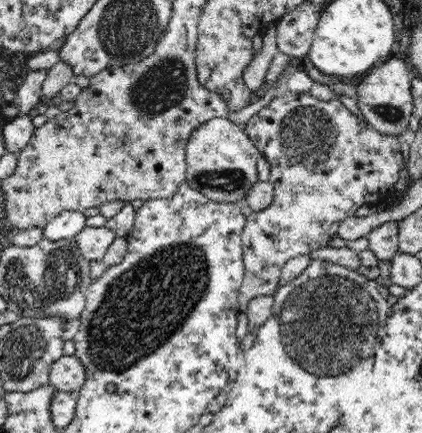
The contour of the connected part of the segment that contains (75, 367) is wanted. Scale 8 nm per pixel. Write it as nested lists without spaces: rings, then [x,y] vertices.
[[[63,355],[49,370],[49,383],[58,391],[75,392],[85,384],[87,373],[75,355]]]

